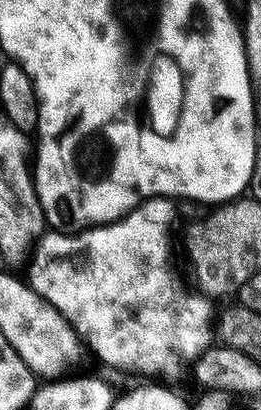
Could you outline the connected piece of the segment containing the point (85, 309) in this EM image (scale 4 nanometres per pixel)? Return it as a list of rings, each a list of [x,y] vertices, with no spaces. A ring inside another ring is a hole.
[[[148,197],[147,200],[143,201],[139,206],[137,206],[136,209],[131,209],[122,217],[121,220],[119,221],[113,221],[109,225],[96,225],[94,227],[83,227],[80,228],[78,231],[71,231],[75,233],[55,233],[59,231],[47,231],[44,232],[43,236],[38,238],[35,242],[35,248],[33,252],[30,254],[29,257],[29,262],[31,261],[31,266],[28,267],[27,269],[27,274],[25,274],[26,280],[29,282],[31,290],[34,291],[36,295],[38,295],[41,299],[45,300],[48,302],[48,304],[52,305],[56,309],[60,315],[62,315],[65,320],[68,322],[68,324],[71,325],[71,328],[74,329],[76,336],[79,337],[79,340],[83,342],[84,346],[88,350],[91,349],[93,352],[96,353],[97,356],[100,357],[101,360],[104,361],[105,364],[107,365],[112,365],[113,368],[115,369],[129,369],[131,371],[143,371],[145,373],[167,373],[170,371],[170,369],[179,369],[183,365],[183,353],[188,353],[189,357],[191,359],[194,359],[199,356],[201,352],[201,344],[199,345],[199,332],[202,331],[203,325],[201,322],[198,321],[198,317],[207,317],[211,313],[211,309],[206,300],[200,299],[198,296],[195,297],[182,297],[181,294],[175,293],[175,277],[173,274],[171,274],[171,269],[169,266],[167,266],[167,237],[163,232],[166,231],[167,228],[170,227],[171,225],[171,220],[175,221],[176,220],[176,213],[175,213],[175,201],[172,200],[172,198],[169,197]],[[180,313],[181,316],[183,317],[188,317],[188,321],[184,323],[184,325],[175,325],[171,329],[171,320],[174,319],[175,316]]]

